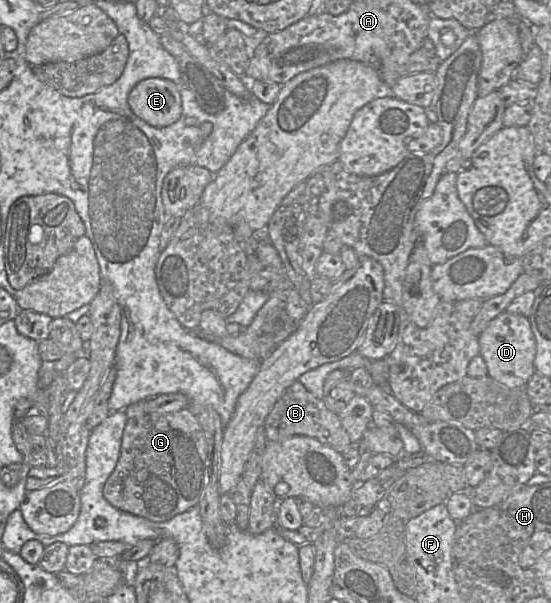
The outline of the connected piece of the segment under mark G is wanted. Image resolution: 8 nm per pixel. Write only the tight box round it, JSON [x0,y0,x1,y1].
[103,405,208,522]

